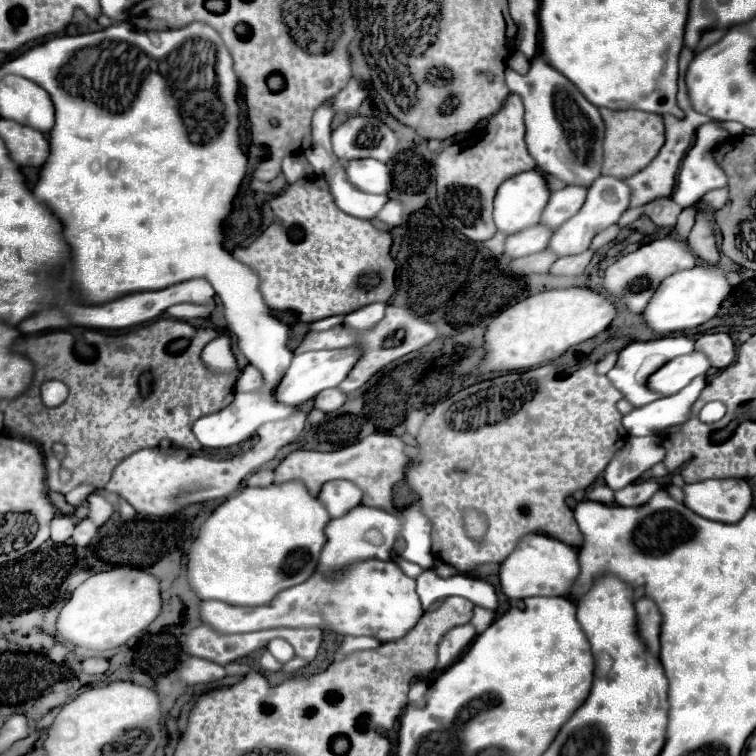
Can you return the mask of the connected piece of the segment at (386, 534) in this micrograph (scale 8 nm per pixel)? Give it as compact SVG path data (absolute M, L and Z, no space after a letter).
M414 502L412 506L404 508L398 516L360 504L352 508L348 514L330 520L326 524L324 534L326 534L326 544L320 552L318 566L316 566L316 572L320 574L334 574L342 568L348 568L356 562L364 562L370 558L388 560L396 536L402 536L406 540L406 548L402 552L404 560L420 564L422 568L430 568L434 562L434 556L430 552L430 520L420 512L420 502Z

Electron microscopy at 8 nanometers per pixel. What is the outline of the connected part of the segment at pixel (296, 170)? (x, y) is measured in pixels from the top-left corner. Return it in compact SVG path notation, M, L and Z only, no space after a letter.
M296 155L287 156L282 162L282 172L288 180L288 184L300 180L302 176L305 176L306 160L299 159Z

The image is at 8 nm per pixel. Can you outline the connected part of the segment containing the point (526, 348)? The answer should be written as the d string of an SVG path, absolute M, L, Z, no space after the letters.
M588 288L546 290L540 294L542 296L528 296L488 320L482 340L484 354L476 366L478 374L524 372L548 364L560 358L570 346L594 338L616 316L616 308Z

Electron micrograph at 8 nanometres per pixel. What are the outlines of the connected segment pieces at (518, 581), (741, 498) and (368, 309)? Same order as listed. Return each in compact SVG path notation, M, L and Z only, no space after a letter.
M542 534L524 536L516 550L502 562L500 582L502 592L510 598L528 598L528 596L566 596L566 588L578 576L578 558L576 548L570 548L554 538Z
M728 478L728 480L704 480L704 482L686 484L683 487L683 491L684 494L686 494L684 504L686 504L692 512L700 514L702 518L718 520L718 522L726 522L726 524L734 524L734 522L738 522L738 520L748 512L748 508L750 508L750 506L752 506L752 502L754 502L752 488L750 488L750 484L748 484L746 480L742 480L742 478Z
M368 304L360 308L358 310L358 330L372 328L384 316L384 306L386 304Z

